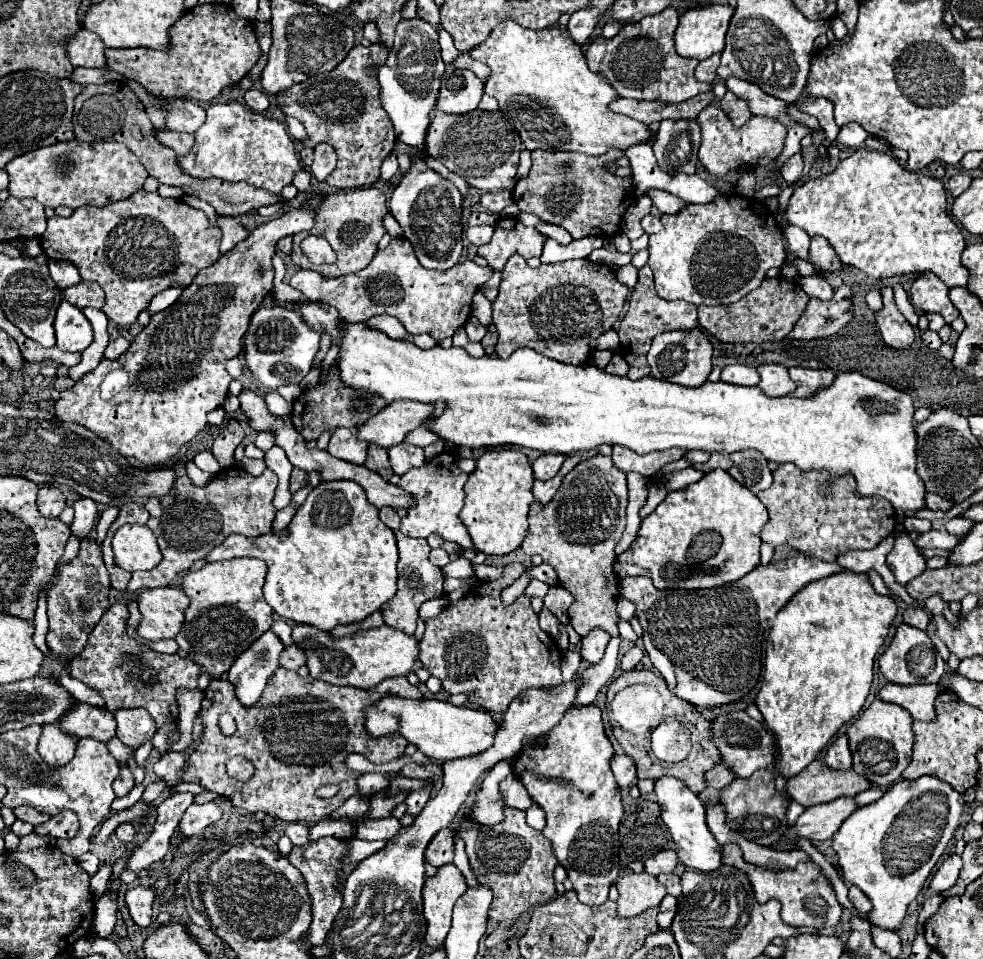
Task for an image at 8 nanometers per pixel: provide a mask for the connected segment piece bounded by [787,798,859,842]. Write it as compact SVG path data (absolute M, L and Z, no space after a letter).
M839 798L839 800L833 800L831 804L811 806L799 816L797 824L789 828L787 836L791 840L795 840L797 836L805 836L813 842L825 842L841 828L841 824L857 808L859 804L855 802L855 798Z

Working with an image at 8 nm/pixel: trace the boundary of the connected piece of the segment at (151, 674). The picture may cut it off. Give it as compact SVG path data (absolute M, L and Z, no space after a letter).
M123 602L113 604L103 614L83 652L69 662L71 676L97 690L105 698L109 712L121 708L145 708L159 728L167 722L177 722L177 688L197 688L201 668L191 658L181 658L179 654L159 654L139 640L129 638L127 618L129 610Z

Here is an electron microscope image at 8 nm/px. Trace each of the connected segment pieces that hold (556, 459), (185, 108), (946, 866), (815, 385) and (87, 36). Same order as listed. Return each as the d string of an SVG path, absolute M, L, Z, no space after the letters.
M543 454L543 456L539 456L533 462L535 478L537 480L549 480L549 478L553 478L559 472L563 460L565 460L565 456L559 456L559 454Z
M153 96L151 98L161 102L161 108L167 112L165 116L165 126L173 132L187 132L195 134L203 120L205 120L205 110L195 104L193 100L181 100L181 98L165 98L165 96Z
M957 854L949 856L949 858L939 866L939 870L933 874L931 890L939 892L939 894L941 894L943 890L949 890L949 888L957 882L959 870L961 870L961 856L957 856Z
M789 368L791 380L797 384L795 396L807 398L813 396L819 388L829 388L835 380L835 374L831 370L805 370L805 368Z
M81 28L67 44L67 58L73 66L103 68L105 66L105 44L93 32Z

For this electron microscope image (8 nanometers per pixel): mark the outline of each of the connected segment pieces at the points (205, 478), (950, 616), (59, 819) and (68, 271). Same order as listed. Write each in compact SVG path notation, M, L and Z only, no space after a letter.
M187 462L187 476L197 484L197 486L205 486L211 480L211 474L199 470L193 462Z
M933 596L933 598L927 598L925 602L925 608L935 616L935 614L943 614L947 620L951 622L957 622L955 614L949 610L949 604L945 600L941 600L941 596Z
M55 814L45 824L35 826L35 832L53 838L73 838L79 832L79 820L75 814Z
M49 262L49 272L61 290L81 280L77 268L71 262Z

